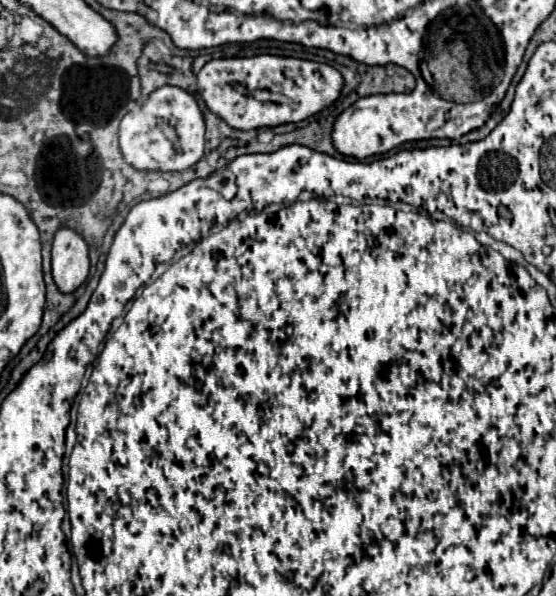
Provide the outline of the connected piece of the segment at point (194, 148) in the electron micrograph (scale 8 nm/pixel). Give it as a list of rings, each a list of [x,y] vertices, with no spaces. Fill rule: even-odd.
[[[165,85],[153,91],[147,101],[123,117],[119,147],[127,163],[145,171],[183,171],[204,155],[205,119],[193,95],[179,87]],[[169,129],[171,133],[165,133]]]

